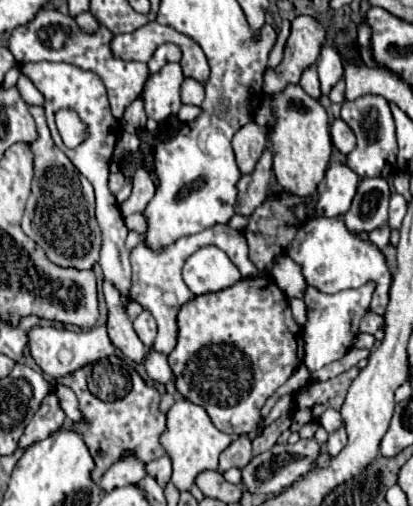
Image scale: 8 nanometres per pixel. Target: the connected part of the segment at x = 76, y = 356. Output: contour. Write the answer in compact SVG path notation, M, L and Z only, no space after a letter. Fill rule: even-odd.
M105 325L91 329L91 331L81 331L81 333L67 331L67 329L55 329L55 327L35 327L29 331L29 349L31 349L35 363L43 369L43 373L53 377L55 381L81 369L83 365L95 363L103 357L109 357L115 351Z

